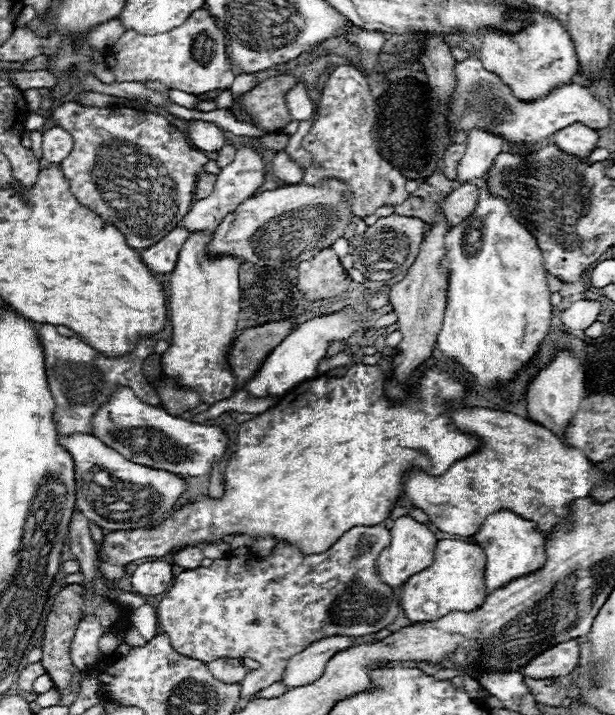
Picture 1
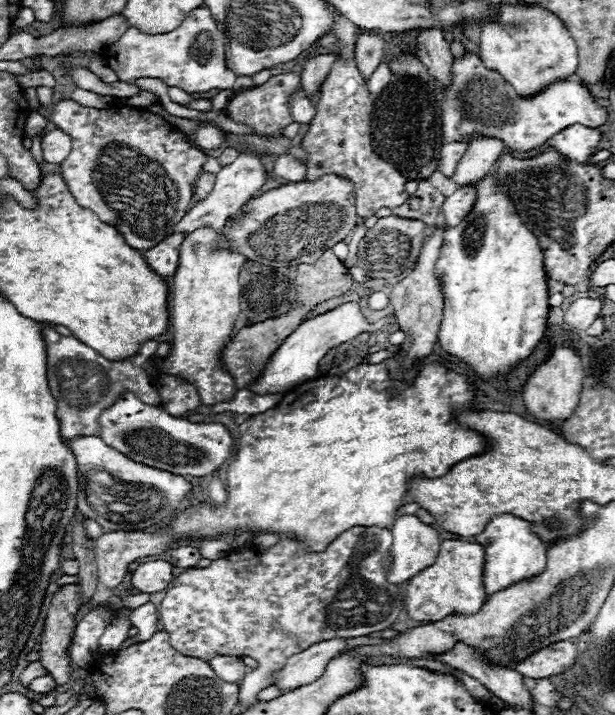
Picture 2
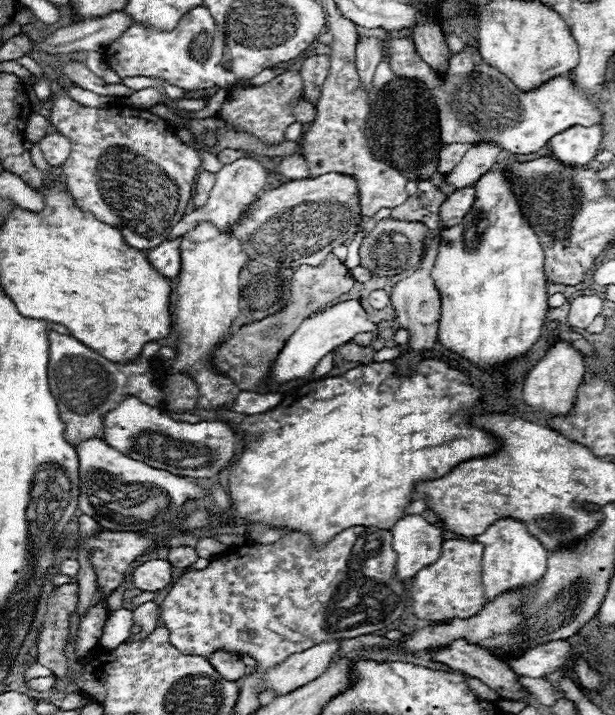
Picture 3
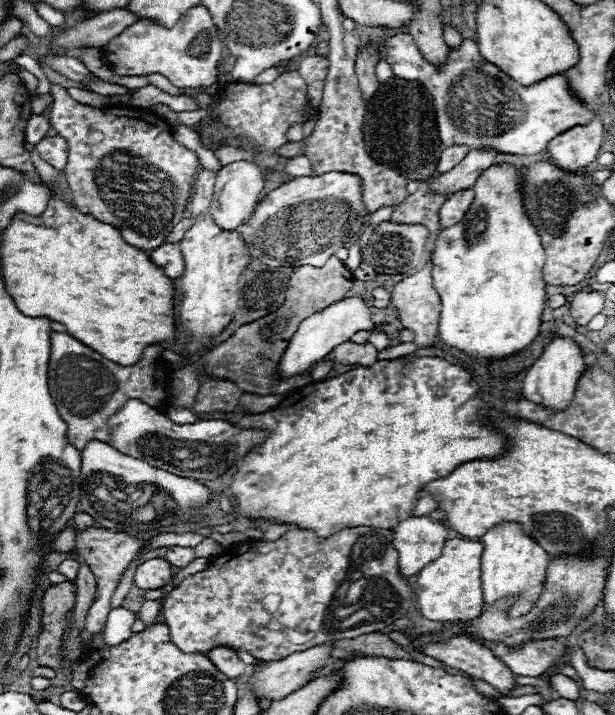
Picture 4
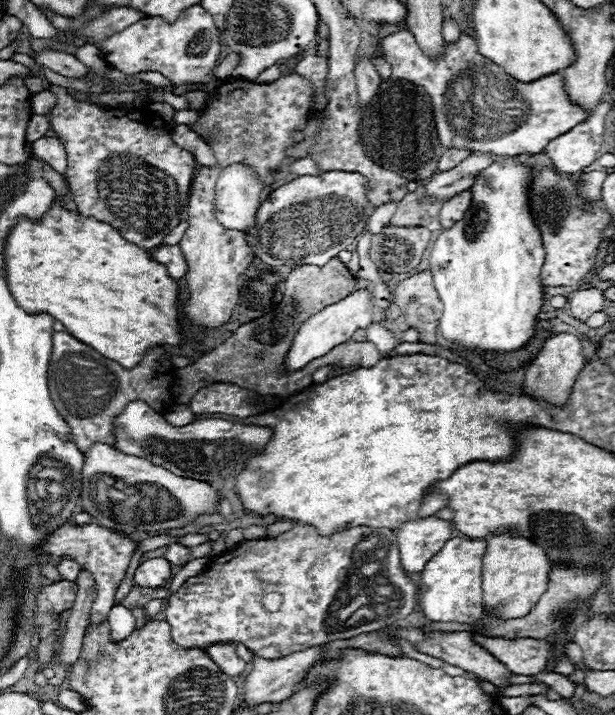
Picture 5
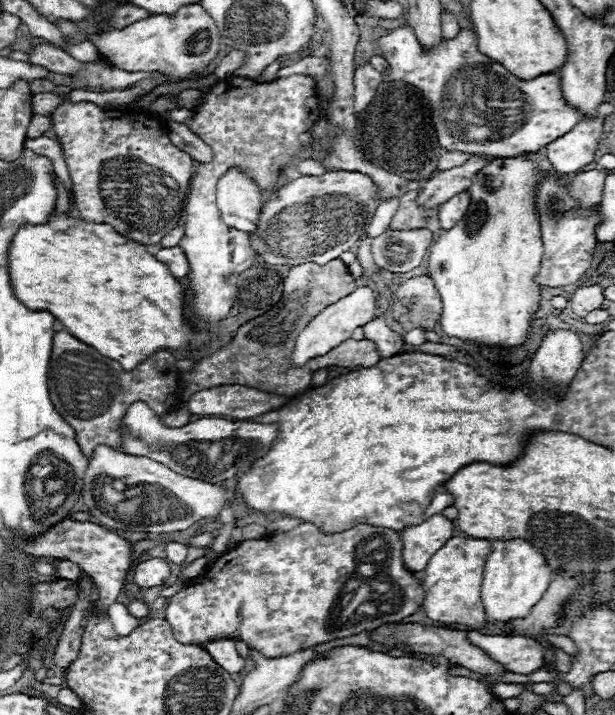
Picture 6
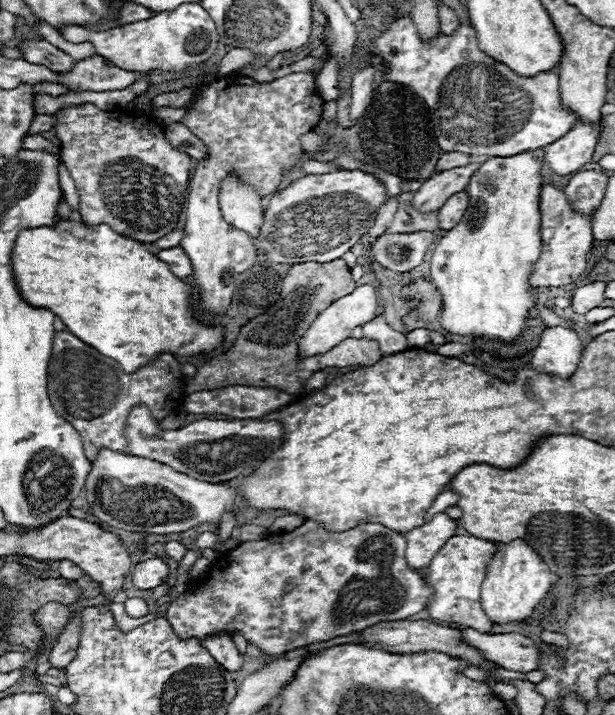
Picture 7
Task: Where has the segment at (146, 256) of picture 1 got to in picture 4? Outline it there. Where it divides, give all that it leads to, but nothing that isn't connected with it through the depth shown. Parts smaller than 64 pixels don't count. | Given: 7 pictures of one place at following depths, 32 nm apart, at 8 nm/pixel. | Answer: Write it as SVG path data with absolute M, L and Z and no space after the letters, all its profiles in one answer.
M162 244L154 250L148 252L150 260L158 266L164 268L164 272L170 276L170 278L180 278L184 274L184 258L182 258L182 252L178 248L178 244Z

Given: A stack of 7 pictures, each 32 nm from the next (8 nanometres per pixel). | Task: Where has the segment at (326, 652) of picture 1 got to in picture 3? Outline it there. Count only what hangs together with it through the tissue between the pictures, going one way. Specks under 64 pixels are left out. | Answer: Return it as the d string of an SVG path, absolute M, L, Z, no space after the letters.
M322 642L318 646L312 646L310 650L288 656L282 664L264 672L262 690L272 690L278 698L304 686L306 682L312 682L328 668L336 650L338 642Z

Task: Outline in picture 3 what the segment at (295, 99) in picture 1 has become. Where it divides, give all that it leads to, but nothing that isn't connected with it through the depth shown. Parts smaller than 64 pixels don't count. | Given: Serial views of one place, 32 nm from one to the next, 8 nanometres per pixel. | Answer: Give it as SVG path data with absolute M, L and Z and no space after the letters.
M302 100L298 106L296 106L296 118L298 118L298 122L302 122L302 124L306 124L306 122L312 122L314 118L316 118L316 108L308 102L308 100Z

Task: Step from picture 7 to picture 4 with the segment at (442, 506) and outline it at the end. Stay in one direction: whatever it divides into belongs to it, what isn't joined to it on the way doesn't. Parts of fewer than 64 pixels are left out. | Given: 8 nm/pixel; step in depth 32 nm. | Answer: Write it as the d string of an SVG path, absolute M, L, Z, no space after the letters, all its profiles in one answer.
M424 494L420 500L418 500L418 506L416 506L416 514L418 516L428 516L430 512L434 512L438 508L438 502L434 500L434 496L430 496L430 494Z

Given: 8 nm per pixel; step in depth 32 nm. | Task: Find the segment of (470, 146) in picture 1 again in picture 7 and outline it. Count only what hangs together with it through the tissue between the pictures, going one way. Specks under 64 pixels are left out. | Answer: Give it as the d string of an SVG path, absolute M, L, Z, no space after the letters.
M472 162L468 166L462 168L452 168L452 170L444 170L444 172L436 172L432 178L428 178L422 188L414 194L412 204L418 212L426 214L426 212L436 212L442 202L446 202L446 198L450 198L450 194L464 190L470 182L470 176L474 174L474 170L480 164Z

